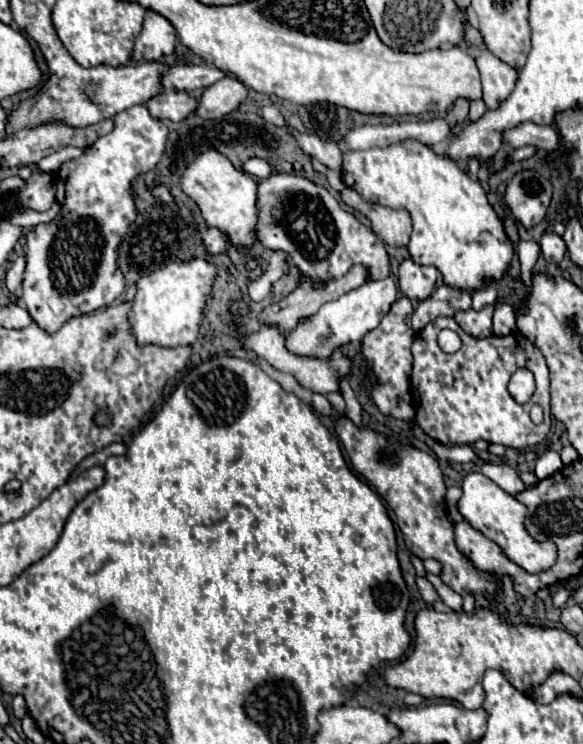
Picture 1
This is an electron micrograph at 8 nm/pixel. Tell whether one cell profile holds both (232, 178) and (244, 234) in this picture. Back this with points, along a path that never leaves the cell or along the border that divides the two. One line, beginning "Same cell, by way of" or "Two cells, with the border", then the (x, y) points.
Same cell, by way of (222, 184)

